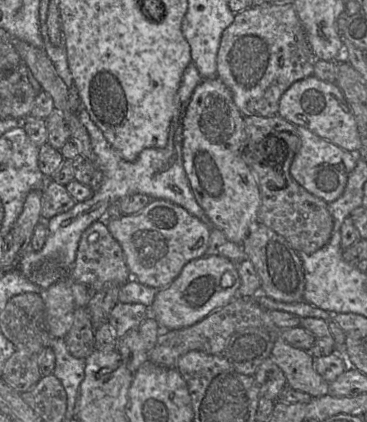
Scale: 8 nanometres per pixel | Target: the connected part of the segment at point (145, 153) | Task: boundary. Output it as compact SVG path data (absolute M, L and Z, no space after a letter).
M191 62L182 75L178 91L179 112L170 127L167 145L164 148L146 148L140 152L133 162L122 158L107 141L99 127L92 121L85 107L80 108L78 116L89 133L92 148L99 160L99 169L103 173L102 184L99 190L93 192L89 199L77 202L69 211L49 219L48 236L41 250L33 250L22 254L17 263L17 268L29 281L46 290L57 281L70 278L83 232L95 221L103 221L109 206L119 203L125 196L141 193L150 196L152 200L165 199L171 201L199 218L210 231L215 227L195 198L183 166L182 157L182 120L193 91L202 80L203 78L196 66Z

